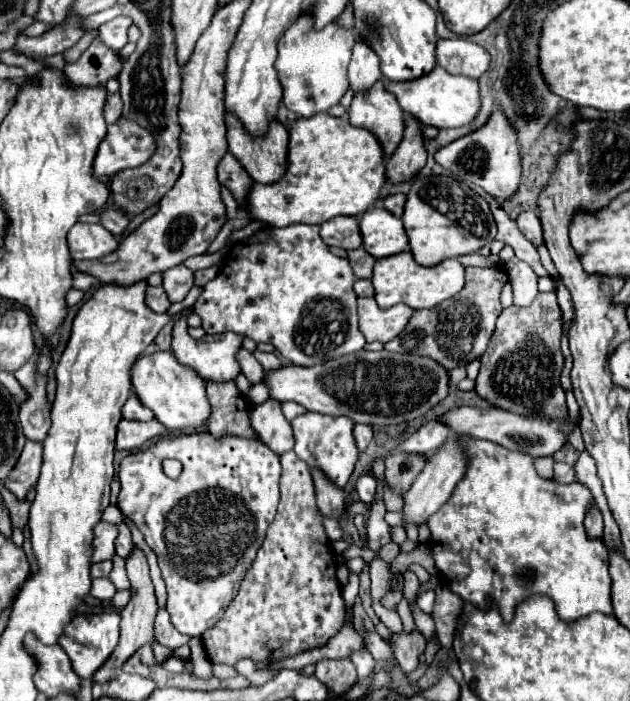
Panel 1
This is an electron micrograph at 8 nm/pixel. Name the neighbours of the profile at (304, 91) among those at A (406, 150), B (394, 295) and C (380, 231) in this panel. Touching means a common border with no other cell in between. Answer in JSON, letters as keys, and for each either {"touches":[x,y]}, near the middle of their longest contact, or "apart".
{"A":"apart","B":"apart","C":"apart"}

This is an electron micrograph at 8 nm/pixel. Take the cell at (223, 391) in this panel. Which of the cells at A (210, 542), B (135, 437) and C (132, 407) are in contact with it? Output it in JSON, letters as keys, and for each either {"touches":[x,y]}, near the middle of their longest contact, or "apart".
{"A":{"touches":[228,434]},"B":"apart","C":"apart"}

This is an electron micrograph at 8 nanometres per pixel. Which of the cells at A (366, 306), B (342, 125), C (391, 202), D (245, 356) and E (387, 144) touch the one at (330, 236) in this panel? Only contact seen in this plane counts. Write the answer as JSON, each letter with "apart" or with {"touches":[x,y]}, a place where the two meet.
{"A":"apart","B":{"touches":[340,215]},"C":"apart","D":"apart","E":"apart"}

